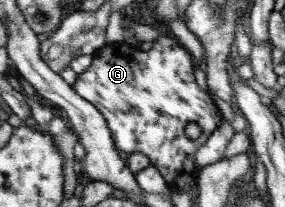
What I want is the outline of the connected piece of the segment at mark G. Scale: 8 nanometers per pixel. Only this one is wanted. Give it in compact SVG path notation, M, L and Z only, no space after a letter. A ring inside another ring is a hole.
M167 33L153 43L148 51L122 41L106 44L94 53L93 63L85 73L78 74L73 87L84 99L95 105L107 118L109 127L118 149L127 156L132 153L144 153L152 165L160 170L161 175L174 191L188 191L197 185L200 167L197 152L201 146L224 123L224 115L211 99L208 90L201 89L195 79L197 62L171 34ZM196 123L200 134L191 139L187 136L187 125Z

